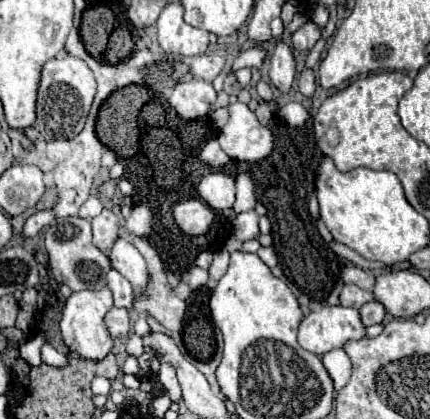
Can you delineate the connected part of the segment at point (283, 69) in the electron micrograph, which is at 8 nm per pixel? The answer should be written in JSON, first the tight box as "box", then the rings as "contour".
{"box":[268,42,296,92],"contour":[[[274,42],[268,54],[270,62],[270,80],[280,92],[288,92],[294,76],[296,76],[296,64],[294,64],[294,54],[292,48],[284,42]]]}

